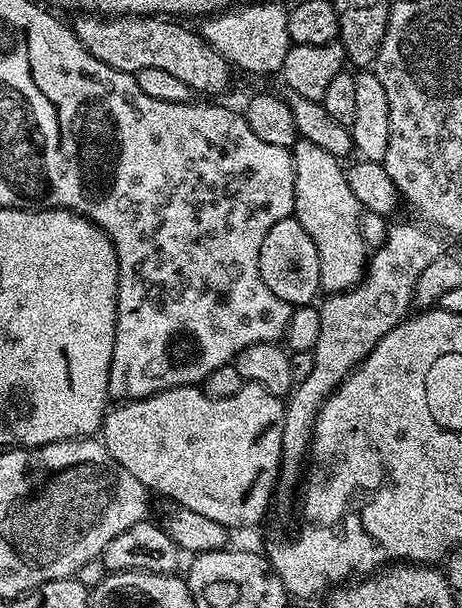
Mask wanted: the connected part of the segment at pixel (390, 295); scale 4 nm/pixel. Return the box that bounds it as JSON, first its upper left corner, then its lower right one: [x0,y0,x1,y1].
[276,222,444,514]

